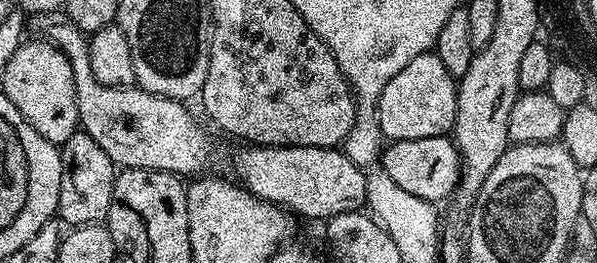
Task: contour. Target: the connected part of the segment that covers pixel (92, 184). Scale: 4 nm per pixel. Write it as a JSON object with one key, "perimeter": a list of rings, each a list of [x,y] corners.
{"perimeter":[[[78,130],[60,148],[60,161],[64,169],[58,198],[59,219],[68,226],[107,221],[110,198],[114,198],[114,182],[118,175],[118,166],[110,154],[106,154],[106,150],[102,150],[102,146],[98,146],[90,134]]]}

